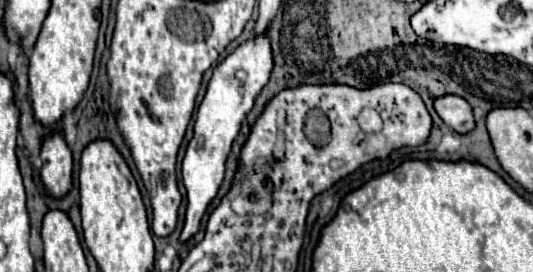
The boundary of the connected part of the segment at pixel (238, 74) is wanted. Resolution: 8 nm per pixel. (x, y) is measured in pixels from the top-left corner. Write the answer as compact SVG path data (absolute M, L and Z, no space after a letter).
M269 27L263 35L255 35L249 41L245 41L241 47L237 47L233 53L229 53L213 69L205 97L197 109L193 139L187 145L187 151L183 157L183 167L181 167L183 185L187 189L185 225L179 235L181 243L187 243L199 231L201 217L207 211L207 205L211 203L211 199L217 195L219 185L223 181L225 159L231 151L231 143L237 137L245 115L251 111L255 97L269 81L269 75L273 69L273 49L271 49L271 41L269 41L267 33L269 33Z

